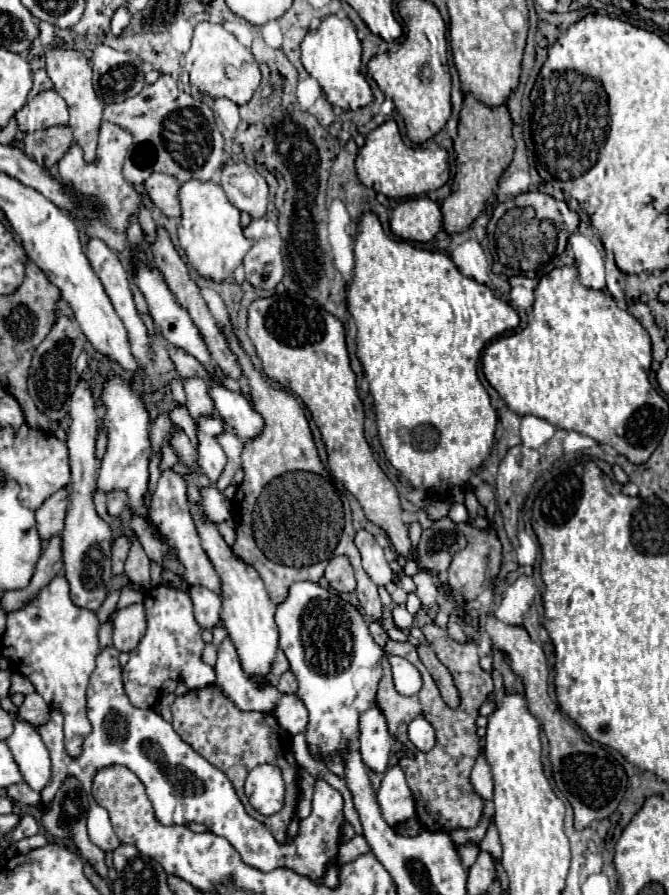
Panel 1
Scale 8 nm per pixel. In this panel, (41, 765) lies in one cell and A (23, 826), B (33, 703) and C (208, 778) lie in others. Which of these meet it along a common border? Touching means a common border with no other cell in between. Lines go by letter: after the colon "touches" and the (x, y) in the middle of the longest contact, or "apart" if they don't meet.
A: apart
B: touches (28, 722)
C: touches (49, 757)

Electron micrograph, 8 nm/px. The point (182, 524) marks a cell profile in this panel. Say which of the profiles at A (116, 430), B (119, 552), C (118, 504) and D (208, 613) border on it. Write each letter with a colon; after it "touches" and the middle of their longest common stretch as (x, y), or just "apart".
A: touches (148, 506)
B: apart
C: apart
D: touches (206, 587)

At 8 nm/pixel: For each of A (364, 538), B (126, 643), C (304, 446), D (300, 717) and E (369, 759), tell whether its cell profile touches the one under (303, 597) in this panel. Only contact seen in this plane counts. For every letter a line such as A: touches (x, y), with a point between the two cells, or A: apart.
A: apart
B: apart
C: touches (294, 583)
D: touches (307, 711)
E: touches (359, 724)

